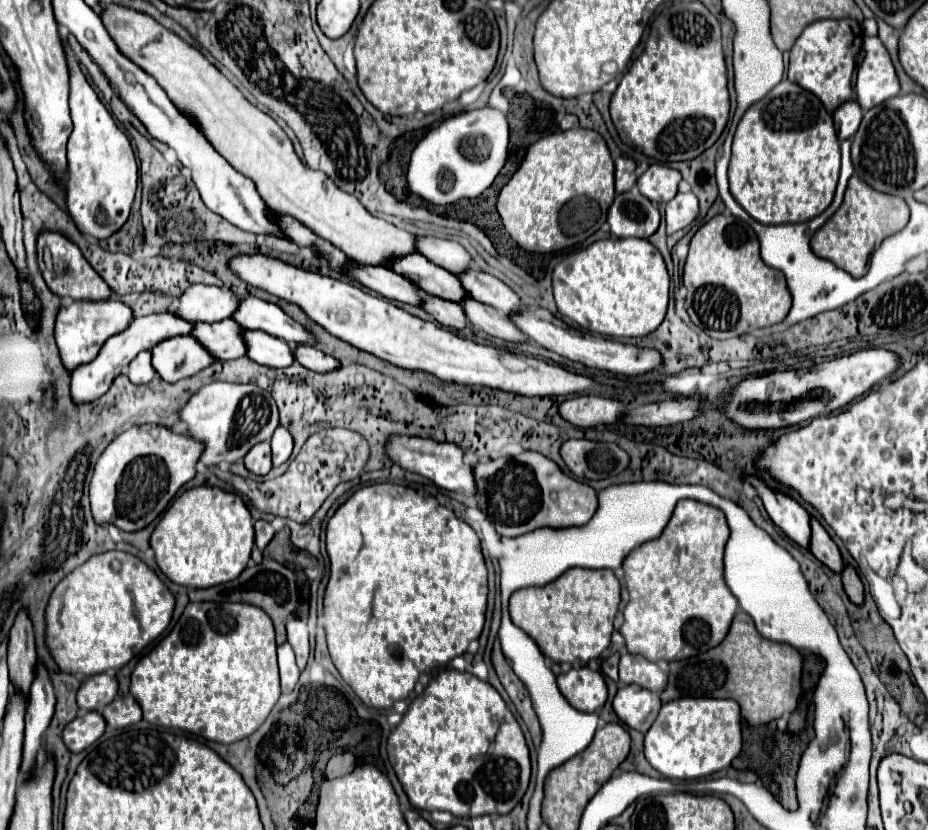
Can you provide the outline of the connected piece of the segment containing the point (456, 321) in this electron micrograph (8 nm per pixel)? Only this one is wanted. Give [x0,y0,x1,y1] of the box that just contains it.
[422,296,470,330]

